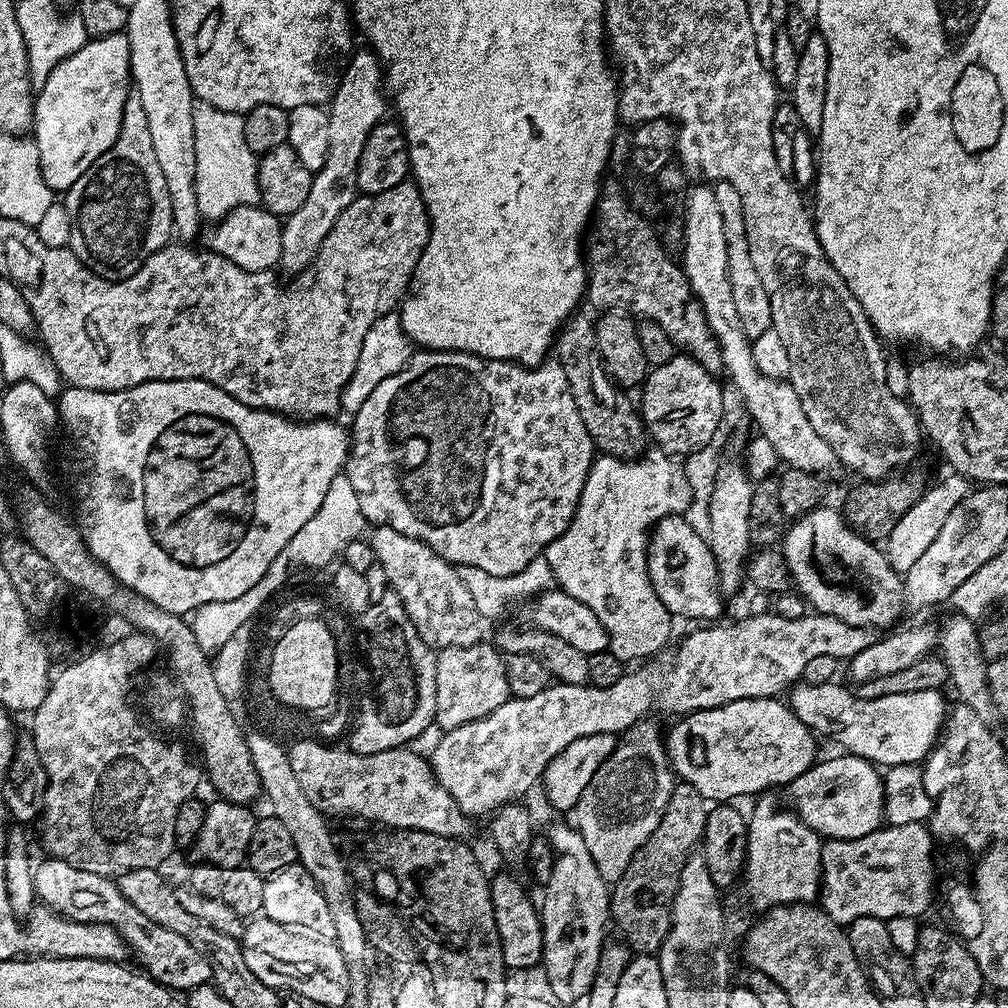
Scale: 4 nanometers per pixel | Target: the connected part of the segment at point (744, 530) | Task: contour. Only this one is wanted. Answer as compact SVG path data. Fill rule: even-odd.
M721 463L717 471L716 485L713 496L709 501L712 539L710 547L716 559L718 580L721 593L736 592L740 583L745 583L745 564L750 557L750 549L753 547L750 538L750 510L752 509L753 481L748 473L738 463Z

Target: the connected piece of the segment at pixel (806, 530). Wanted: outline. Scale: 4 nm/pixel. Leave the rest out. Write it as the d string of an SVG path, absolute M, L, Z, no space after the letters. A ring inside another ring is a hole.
M828 507L815 508L813 512L793 519L787 525L782 541L782 560L788 567L795 591L803 597L809 609L822 615L833 615L855 627L891 629L895 625L892 623L906 612L902 576L891 568L885 553L873 541L863 540L860 533L844 521L843 515L837 509L835 512Z

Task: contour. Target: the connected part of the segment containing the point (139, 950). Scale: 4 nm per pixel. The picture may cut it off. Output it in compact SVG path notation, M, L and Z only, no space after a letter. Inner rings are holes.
M44 858L41 864L39 861L32 877L37 897L65 920L78 924L111 926L126 941L134 956L148 967L147 975L157 985L187 994L193 988L211 981L210 962L206 962L206 958L202 958L202 954L198 954L198 950L194 950L194 946L190 946L182 934L174 934L174 930L166 930L166 926L150 922L146 914L141 914L132 903L126 902L115 879L90 874L90 870L78 870L78 866L70 866L70 862L51 858Z

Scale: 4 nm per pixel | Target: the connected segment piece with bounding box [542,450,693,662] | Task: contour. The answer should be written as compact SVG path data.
M652 450L647 453L646 458L637 458L635 460L617 460L615 456L601 455L599 458L593 459L592 469L586 478L586 486L580 495L580 501L576 507L574 518L570 522L570 526L556 539L550 542L550 546L542 553L545 562L550 566L553 581L558 585L559 591L570 594L574 598L578 598L578 602L588 604L590 610L594 610L594 614L598 614L598 622L602 622L602 626L606 626L606 634L608 635L608 651L625 662L644 662L649 658L655 657L657 654L663 653L669 647L668 639L672 636L672 620L673 613L662 602L662 598L658 598L658 594L654 590L654 586L648 577L648 538L656 523L667 516L679 516L683 514L693 500L692 490L687 481L683 467L673 457L659 451Z

